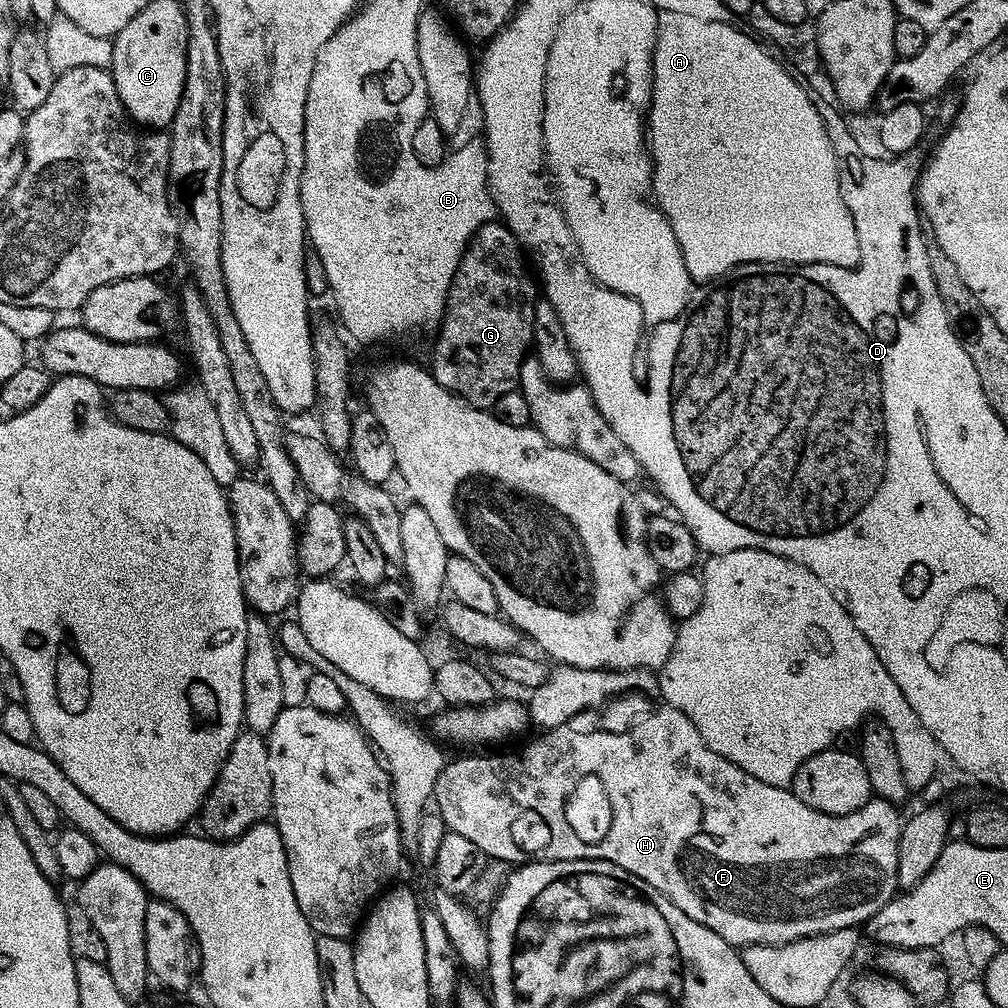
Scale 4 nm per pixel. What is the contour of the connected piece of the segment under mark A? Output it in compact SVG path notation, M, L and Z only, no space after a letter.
M664 14L659 17L656 29L656 45L652 51L652 104L648 108L646 121L646 147L652 158L654 198L674 230L674 238L686 262L686 270L692 275L693 281L716 282L742 264L833 264L849 270L859 268L858 230L852 211L844 200L840 157L830 142L821 109L763 46L747 31L739 32L734 24Z

